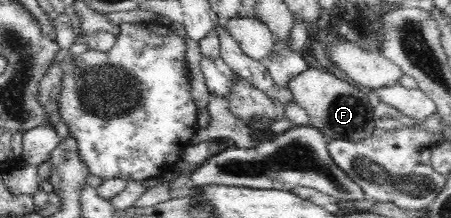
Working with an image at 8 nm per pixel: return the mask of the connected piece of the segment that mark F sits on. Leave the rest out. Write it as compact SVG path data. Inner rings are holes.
M308 67L303 73L295 75L287 87L292 91L294 101L303 108L309 117L310 126L321 130L329 141L344 139L357 143L375 131L374 107L369 103L367 94L351 82L341 81L335 74L320 68Z

